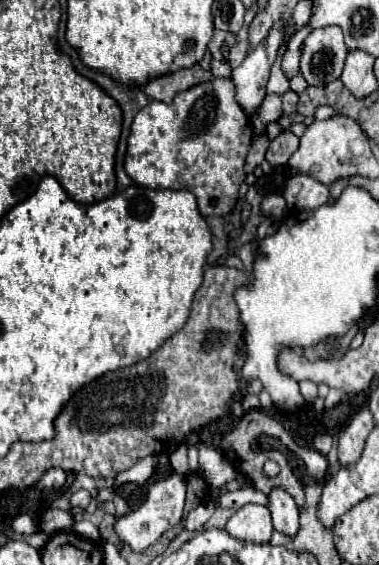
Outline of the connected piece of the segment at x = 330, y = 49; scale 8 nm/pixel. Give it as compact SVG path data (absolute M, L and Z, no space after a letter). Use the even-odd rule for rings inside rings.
M337 25L321 27L309 33L305 39L305 51L301 55L301 73L309 85L323 85L341 77L347 45Z

